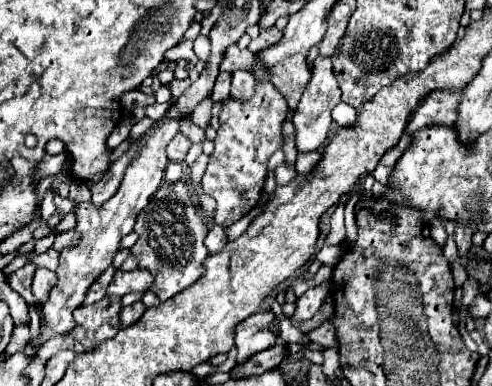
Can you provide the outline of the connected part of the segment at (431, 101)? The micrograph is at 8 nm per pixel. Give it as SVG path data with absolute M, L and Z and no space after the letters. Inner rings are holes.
M435 91L433 95L429 95L409 119L405 135L411 137L415 131L431 125L453 127L457 119L457 103L461 95L463 91Z

